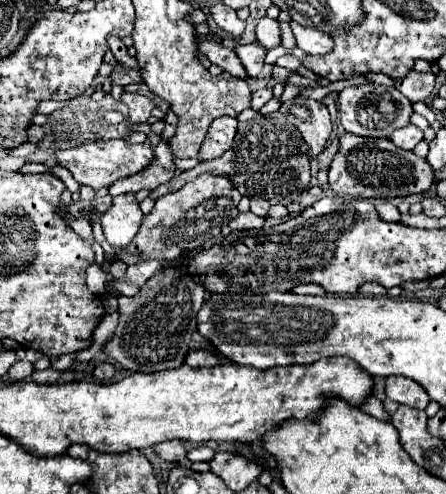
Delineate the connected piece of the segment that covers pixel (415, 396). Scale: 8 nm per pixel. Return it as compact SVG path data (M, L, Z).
M392 375L390 379L386 379L386 395L414 409L426 409L426 405L430 403L430 397L422 389L422 385L400 375Z

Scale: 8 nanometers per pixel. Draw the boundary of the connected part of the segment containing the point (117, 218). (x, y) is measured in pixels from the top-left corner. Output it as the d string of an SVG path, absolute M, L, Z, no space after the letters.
M126 193L114 197L110 209L102 215L100 223L106 233L106 239L112 247L124 247L134 239L140 227L142 211L136 199L136 193Z

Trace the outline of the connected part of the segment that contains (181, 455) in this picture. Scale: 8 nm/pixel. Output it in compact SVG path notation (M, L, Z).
M164 441L152 447L156 455L160 455L166 461L182 461L186 459L186 449L182 445L182 441Z

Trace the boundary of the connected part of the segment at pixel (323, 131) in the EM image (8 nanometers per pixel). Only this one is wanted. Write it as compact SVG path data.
M296 97L288 103L282 103L282 113L306 139L310 145L310 155L318 157L332 133L332 121L326 105L308 97Z

